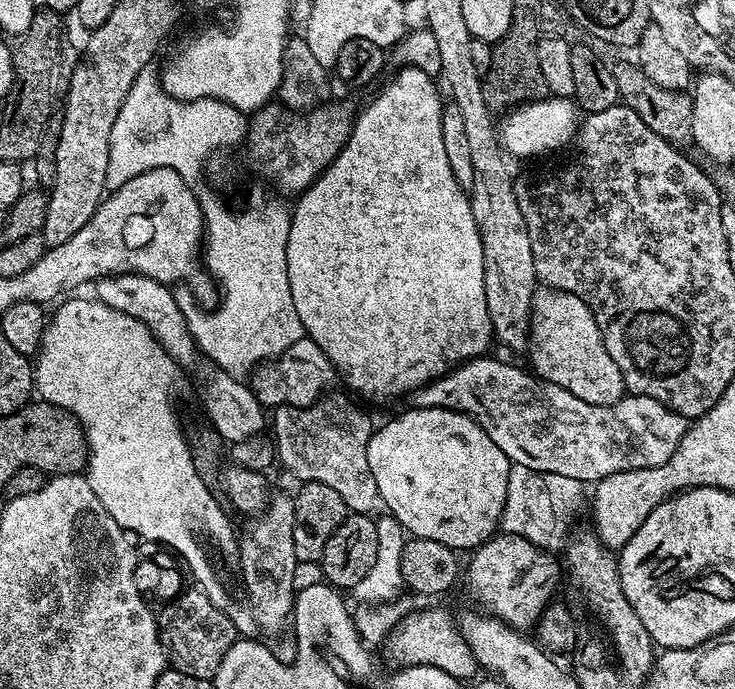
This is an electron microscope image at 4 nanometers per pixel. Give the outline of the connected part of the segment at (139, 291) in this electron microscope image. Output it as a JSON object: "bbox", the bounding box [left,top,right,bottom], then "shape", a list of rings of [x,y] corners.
{"bbox":[95,272,198,365],"shape":[[[127,272],[121,276],[103,276],[95,281],[95,299],[114,310],[122,310],[122,314],[130,314],[130,318],[138,318],[154,334],[154,338],[170,354],[177,365],[192,364],[198,357],[198,347],[193,338],[186,318],[176,301],[175,291],[169,285],[158,282],[154,278],[139,276],[137,272]]]}

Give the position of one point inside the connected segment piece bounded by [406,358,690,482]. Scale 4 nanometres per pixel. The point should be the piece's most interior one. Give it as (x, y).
(536, 424)

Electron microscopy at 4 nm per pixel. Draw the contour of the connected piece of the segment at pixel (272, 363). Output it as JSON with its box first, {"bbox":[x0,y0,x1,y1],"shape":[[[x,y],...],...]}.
{"bbox":[250,338,338,410],"shape":[[[305,338],[294,342],[294,346],[290,346],[290,350],[277,359],[269,360],[255,369],[250,376],[250,387],[265,409],[272,410],[284,405],[305,408],[321,399],[322,394],[331,389],[328,387],[337,376],[338,373],[326,354],[322,354],[322,350],[313,340]]]}

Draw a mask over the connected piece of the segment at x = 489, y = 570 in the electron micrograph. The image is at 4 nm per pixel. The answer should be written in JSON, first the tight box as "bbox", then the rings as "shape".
{"bbox":[466,534,562,630],"shape":[[[497,534],[492,539],[481,544],[479,548],[471,553],[472,561],[466,564],[466,580],[468,576],[468,588],[472,591],[472,596],[481,604],[487,615],[497,616],[505,624],[517,630],[528,630],[540,619],[545,608],[548,607],[552,596],[557,595],[558,585],[562,580],[562,564],[559,559],[556,560],[546,553],[540,552],[537,545],[532,544],[525,537],[513,536],[507,534]]]}

